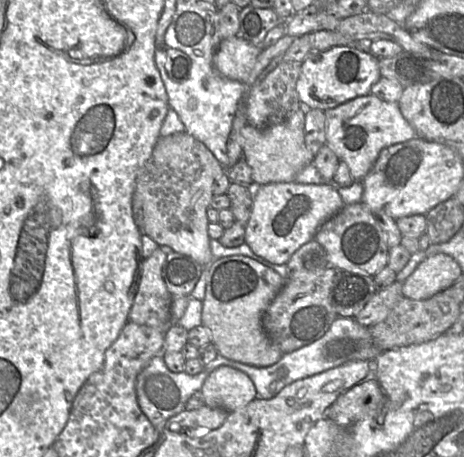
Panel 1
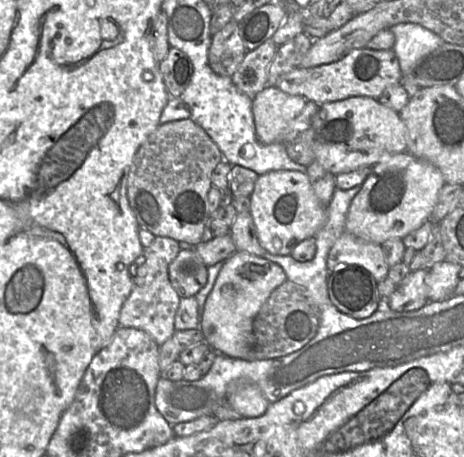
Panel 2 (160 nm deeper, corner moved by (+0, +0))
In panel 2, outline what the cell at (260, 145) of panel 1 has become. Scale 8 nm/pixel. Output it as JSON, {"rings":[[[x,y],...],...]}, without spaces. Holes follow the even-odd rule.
{"rings":[[[266,86],[252,99],[252,111],[257,141],[262,144],[287,142],[291,121],[304,109],[306,99],[283,92],[276,86]]]}

